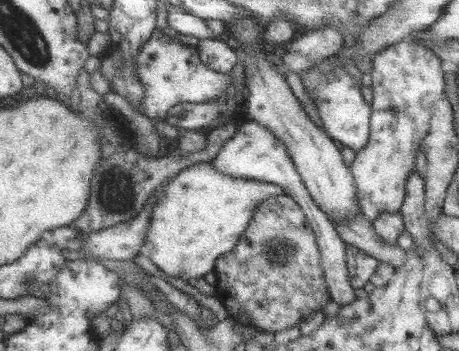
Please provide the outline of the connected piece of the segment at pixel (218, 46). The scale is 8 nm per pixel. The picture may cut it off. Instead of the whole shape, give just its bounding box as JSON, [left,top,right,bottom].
[198,39,240,73]

